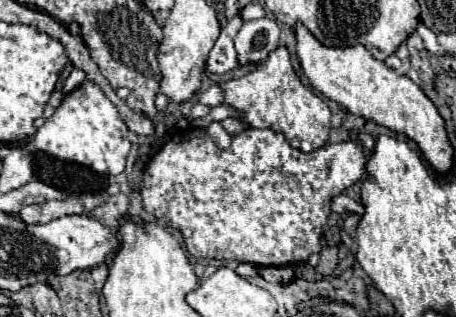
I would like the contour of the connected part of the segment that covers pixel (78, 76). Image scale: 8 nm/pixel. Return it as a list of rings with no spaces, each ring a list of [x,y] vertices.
[[[71,70],[71,74],[67,76],[67,80],[63,82],[63,88],[61,88],[63,94],[69,94],[71,90],[75,90],[83,80],[85,80],[85,74],[81,70]]]

